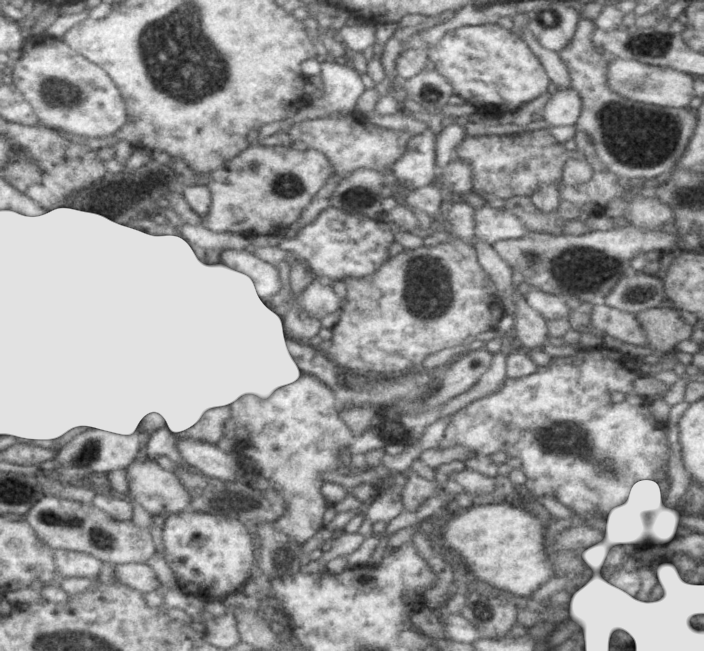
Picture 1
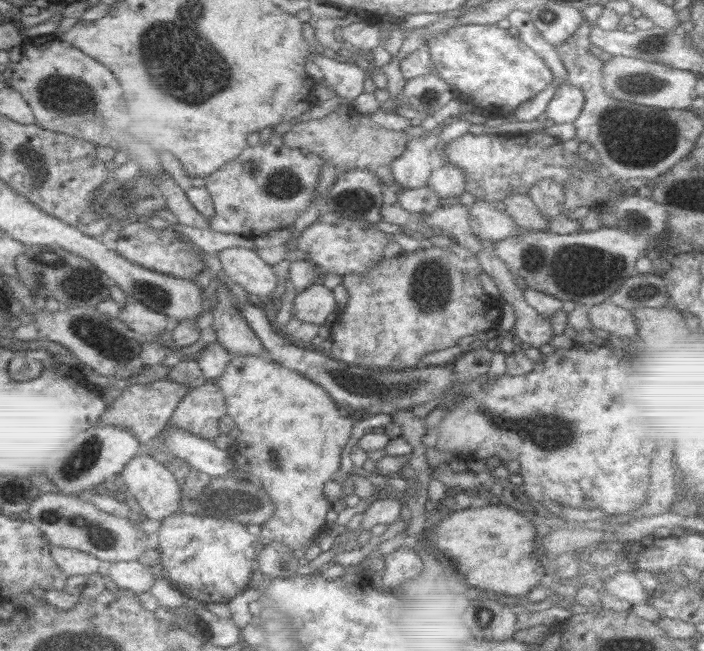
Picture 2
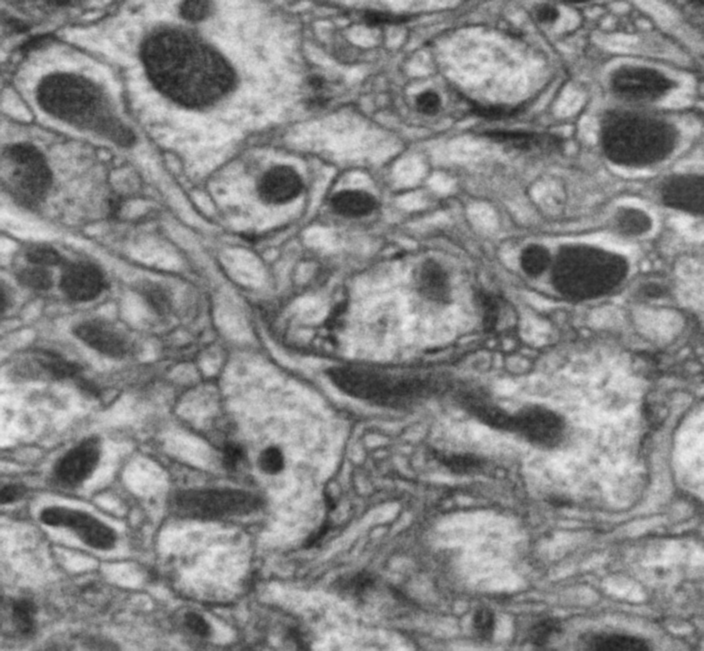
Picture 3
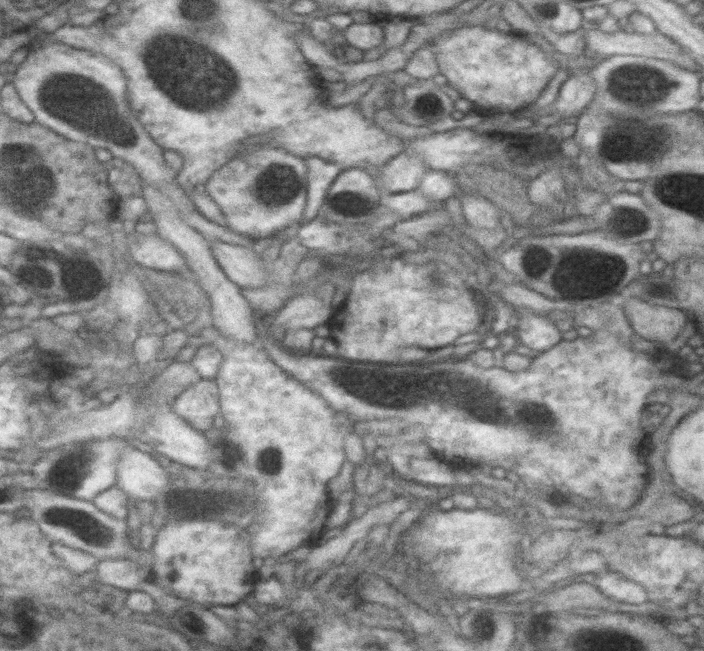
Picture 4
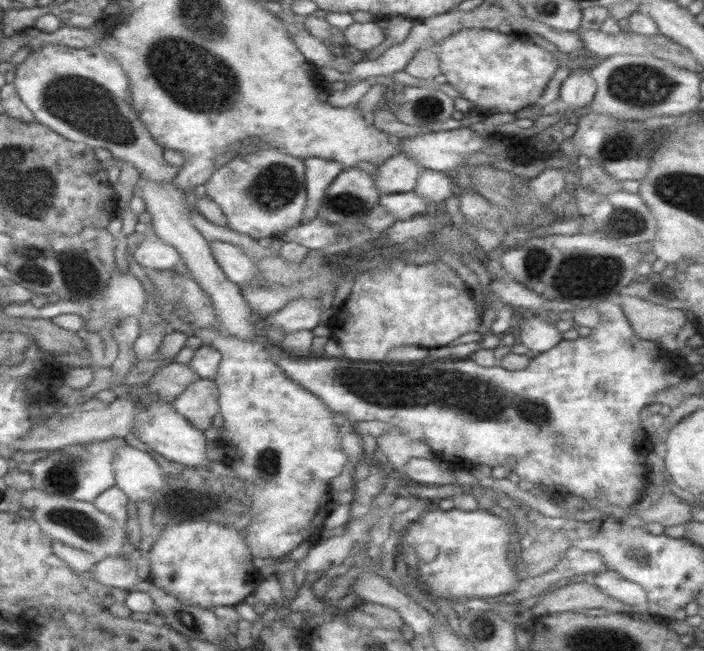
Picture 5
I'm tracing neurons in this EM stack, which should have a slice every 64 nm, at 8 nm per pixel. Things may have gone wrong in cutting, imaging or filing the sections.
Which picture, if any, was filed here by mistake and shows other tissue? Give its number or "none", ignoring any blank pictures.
none

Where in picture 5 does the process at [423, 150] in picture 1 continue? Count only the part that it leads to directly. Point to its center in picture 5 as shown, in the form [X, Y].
[397, 175]

